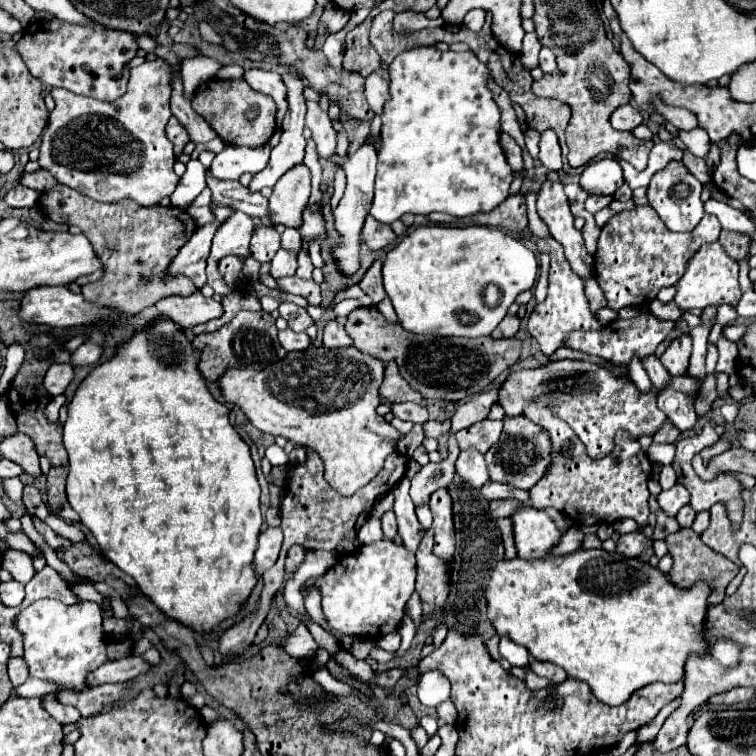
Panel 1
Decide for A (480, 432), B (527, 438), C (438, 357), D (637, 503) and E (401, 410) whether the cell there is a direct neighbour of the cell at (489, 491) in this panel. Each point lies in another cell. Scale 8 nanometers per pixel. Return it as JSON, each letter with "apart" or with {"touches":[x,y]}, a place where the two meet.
{"A":"apart","B":{"touches":[509,485]},"C":"apart","D":{"touches":[529,497]},"E":"apart"}

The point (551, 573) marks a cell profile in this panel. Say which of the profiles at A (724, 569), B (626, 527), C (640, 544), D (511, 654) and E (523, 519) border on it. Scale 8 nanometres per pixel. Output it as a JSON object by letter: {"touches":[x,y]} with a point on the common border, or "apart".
{"A":{"touches":[690,586]},"B":"apart","C":{"touches":[626,556]},"D":{"touches":[518,644]},"E":{"touches":[534,558]}}

